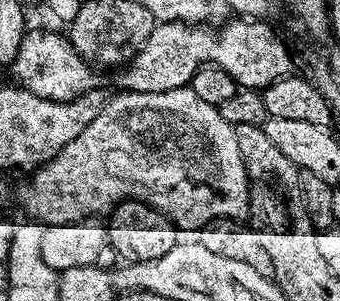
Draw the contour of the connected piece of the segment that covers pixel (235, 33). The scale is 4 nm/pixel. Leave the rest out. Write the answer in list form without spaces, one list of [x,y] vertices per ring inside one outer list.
[[[229,20],[213,29],[188,22],[157,22],[143,48],[139,48],[136,56],[130,58],[118,73],[122,74],[117,78],[116,89],[121,92],[167,92],[180,86],[189,86],[197,68],[208,64],[227,72],[227,76],[231,76],[238,87],[260,92],[275,80],[290,77],[295,70],[295,62],[293,66],[288,48],[281,43],[280,36],[269,24],[265,20]]]

